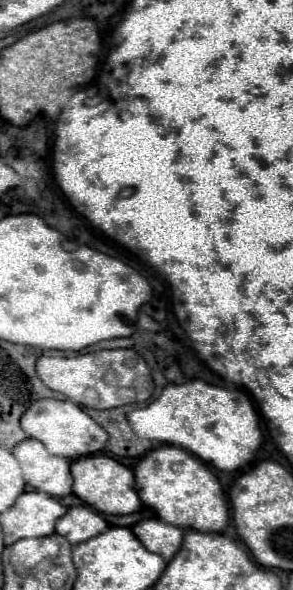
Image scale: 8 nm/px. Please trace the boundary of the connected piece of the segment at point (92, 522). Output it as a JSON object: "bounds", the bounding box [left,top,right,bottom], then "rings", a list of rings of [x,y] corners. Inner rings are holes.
{"bounds":[56,506,108,544],"rings":[[[72,506],[56,522],[56,532],[62,534],[70,544],[80,544],[88,538],[94,538],[106,528],[108,528],[106,520],[88,506]]]}

